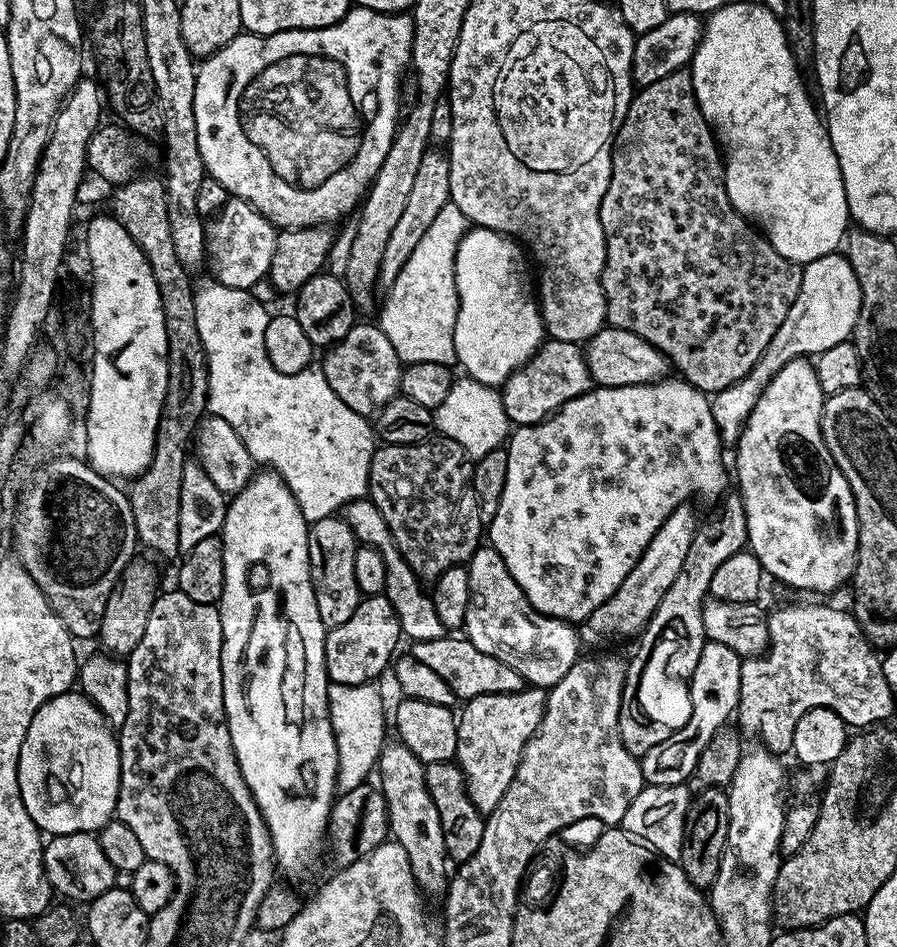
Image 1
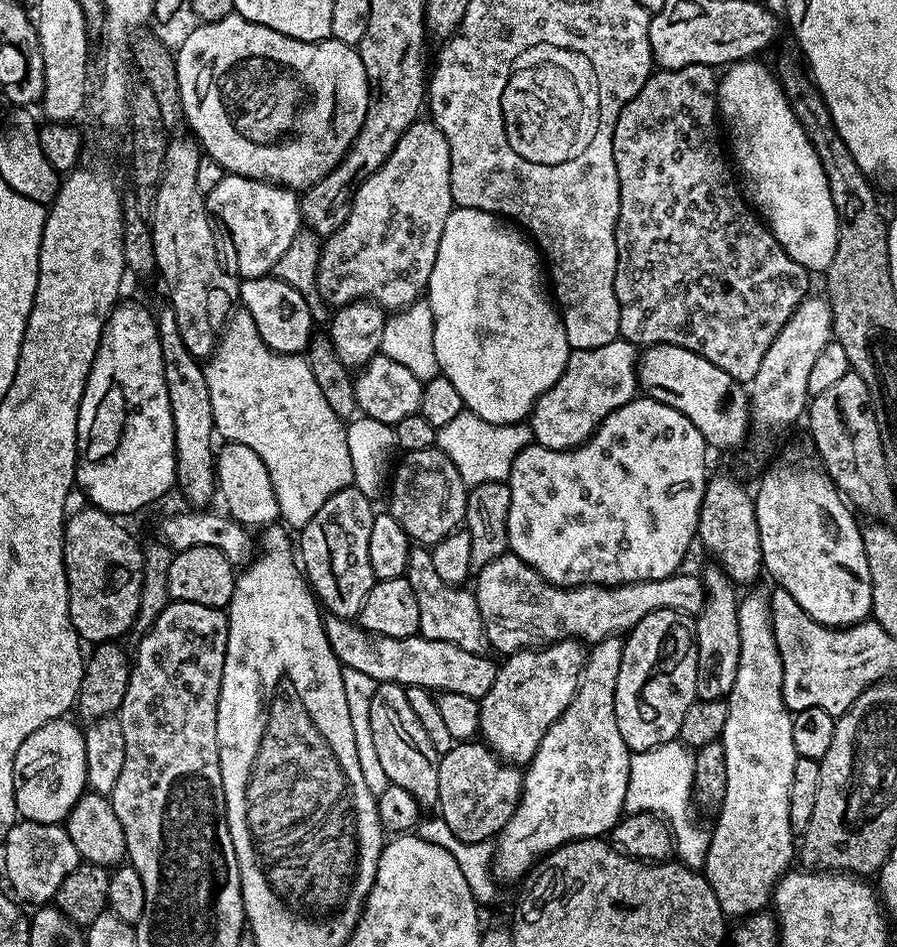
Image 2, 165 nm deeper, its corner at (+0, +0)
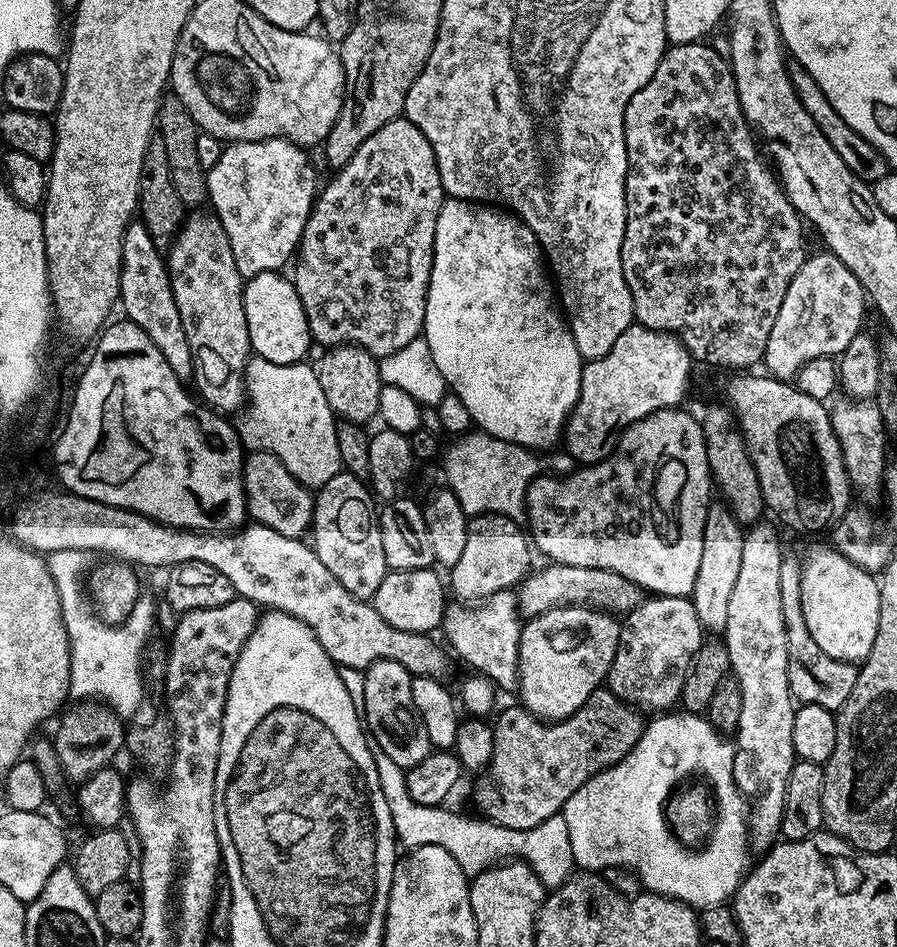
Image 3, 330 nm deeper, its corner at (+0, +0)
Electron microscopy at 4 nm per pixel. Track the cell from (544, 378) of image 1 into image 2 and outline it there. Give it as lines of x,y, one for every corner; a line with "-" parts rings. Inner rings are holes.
617,338
614,342
606,342
606,346
598,346
590,350
577,348
569,351
568,365
562,374
562,378
558,378
558,382
554,382
554,386
550,386
550,390
546,390
546,394
542,394
538,398
538,402
532,407
530,427
533,441
546,446
550,450
558,450
559,452
576,448
580,444
585,444
591,438
593,432
596,431
597,426
607,416
614,414
614,410
626,406
632,400
637,399
637,396
637,345
631,344
626,339

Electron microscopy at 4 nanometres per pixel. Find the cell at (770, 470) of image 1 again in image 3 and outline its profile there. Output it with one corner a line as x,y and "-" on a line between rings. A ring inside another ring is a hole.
831,546
814,549
805,560
802,560
799,570
802,618
806,618
806,630
810,630
813,645
842,664
859,665
870,654
870,646
874,646
874,638
878,634
880,586
877,577
859,568
850,558
844,557

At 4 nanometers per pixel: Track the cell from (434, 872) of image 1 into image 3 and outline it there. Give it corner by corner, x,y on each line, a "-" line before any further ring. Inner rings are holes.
379,660
370,667
363,669
364,681
366,682
366,714
362,717
371,739
386,750
386,755
398,766
405,770
418,766
422,758
429,756
434,751
430,742
430,734
426,734
426,726
422,726
422,718
414,706
414,690
412,689
412,673
406,670
406,666
398,666
398,662

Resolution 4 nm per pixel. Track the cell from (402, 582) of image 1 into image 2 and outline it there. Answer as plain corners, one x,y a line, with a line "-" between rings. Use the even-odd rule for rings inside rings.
413,546
410,550
406,579
410,582
410,590
414,590
414,598
418,598
419,635
462,646
462,650
481,654
489,651
490,645
475,596
467,587
447,584
438,578
438,574
434,574
432,554
427,547

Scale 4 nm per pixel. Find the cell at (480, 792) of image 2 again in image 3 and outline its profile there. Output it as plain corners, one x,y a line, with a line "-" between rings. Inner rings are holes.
601,686
586,698
586,702
574,714
564,720
545,722
530,714
522,706
508,708
492,724
494,734
494,754
487,768
475,777
476,789
472,800
481,817
491,820
498,826
510,827
512,830
530,830
539,823
546,822
552,815
563,813
564,804
594,774
617,764
642,738
645,717
639,715
635,707
620,697
616,697
607,686

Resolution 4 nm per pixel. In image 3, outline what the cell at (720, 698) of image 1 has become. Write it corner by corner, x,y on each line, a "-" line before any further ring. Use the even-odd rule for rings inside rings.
709,503
704,514
702,526
702,562
698,566
698,578
694,578
694,590
690,599
697,611
698,622
704,630
712,634
723,633
726,626
730,593
738,579
738,570
742,566
742,546
745,529
734,518
727,503

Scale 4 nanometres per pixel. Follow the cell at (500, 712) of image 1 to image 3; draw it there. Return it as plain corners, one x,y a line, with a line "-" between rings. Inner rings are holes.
582,604
546,610
532,619
525,619
520,629
516,659
516,679
522,707
545,722
564,720
578,711
586,698
590,698
590,694
607,681
615,650
618,649
620,626
621,621
613,613

